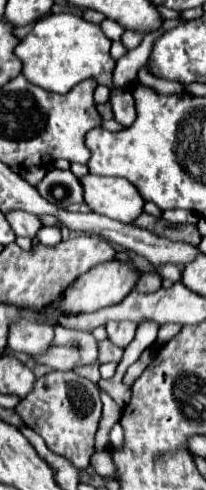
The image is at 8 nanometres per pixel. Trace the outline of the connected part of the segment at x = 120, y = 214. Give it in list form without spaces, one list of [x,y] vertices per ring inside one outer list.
[[[86,174],[80,182],[84,190],[84,204],[92,212],[120,222],[132,222],[142,214],[144,200],[128,180]]]

